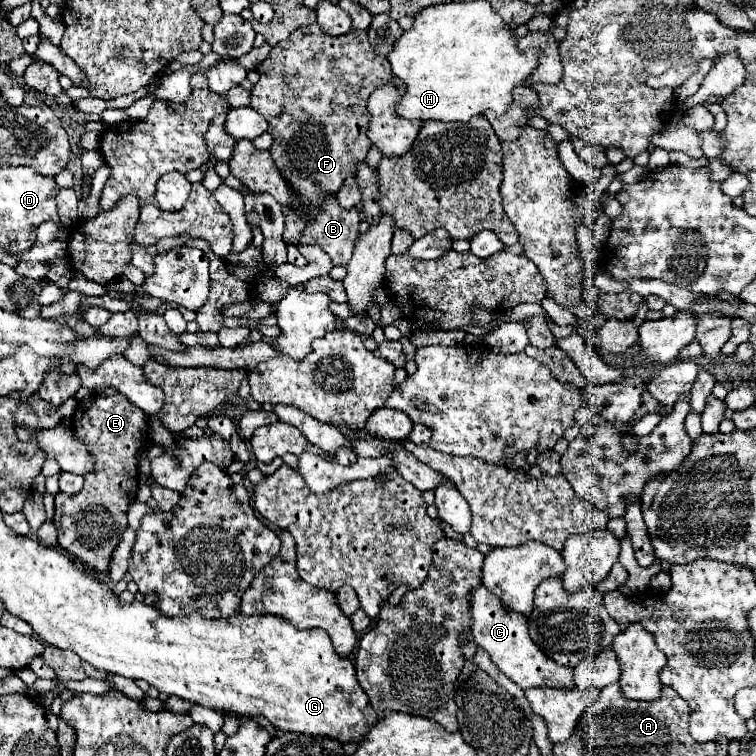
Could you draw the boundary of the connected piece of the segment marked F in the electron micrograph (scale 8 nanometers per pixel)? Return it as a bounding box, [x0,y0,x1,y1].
[252,24,392,206]

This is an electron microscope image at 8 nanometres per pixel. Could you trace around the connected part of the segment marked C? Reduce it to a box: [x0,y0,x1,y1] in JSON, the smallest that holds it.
[468,586,574,690]

